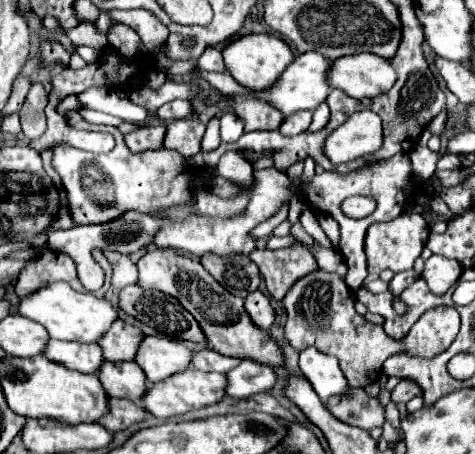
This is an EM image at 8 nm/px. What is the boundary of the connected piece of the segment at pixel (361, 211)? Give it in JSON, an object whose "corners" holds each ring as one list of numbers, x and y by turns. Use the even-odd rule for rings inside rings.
{"corners":[[356,196,356,198,346,198,342,204,344,214,350,218,364,218,376,210,376,202,366,196]]}

